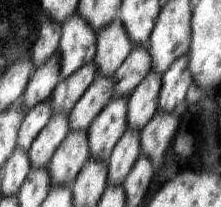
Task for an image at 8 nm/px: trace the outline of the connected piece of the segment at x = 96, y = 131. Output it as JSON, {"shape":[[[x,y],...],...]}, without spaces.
{"shape":[[[114,97],[101,113],[89,133],[91,157],[107,163],[115,153],[115,147],[129,129],[130,97]]]}

